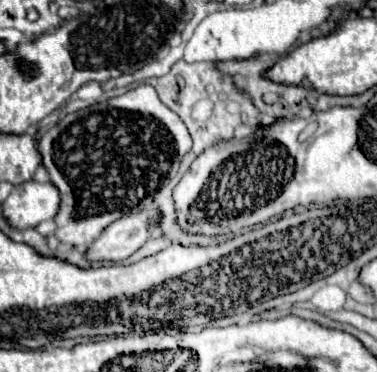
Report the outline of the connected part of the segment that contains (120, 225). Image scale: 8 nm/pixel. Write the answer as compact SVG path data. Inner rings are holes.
M154 209L120 217L120 221L108 225L108 229L104 229L104 233L100 233L100 237L88 247L86 259L120 263L150 239L154 225L156 225Z

